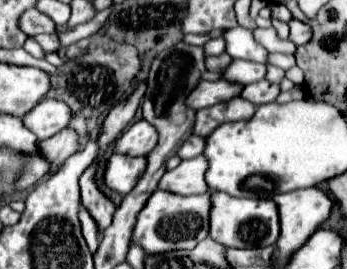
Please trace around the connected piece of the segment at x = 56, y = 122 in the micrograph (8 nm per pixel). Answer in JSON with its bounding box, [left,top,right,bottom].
[23,98,71,140]

